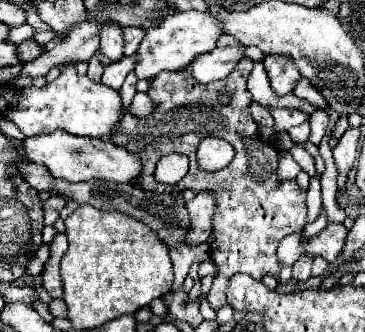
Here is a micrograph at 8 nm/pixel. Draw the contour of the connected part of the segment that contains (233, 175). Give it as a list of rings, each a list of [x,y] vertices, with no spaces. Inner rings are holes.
[[[243,58],[243,60],[237,62],[237,68],[227,78],[223,78],[219,82],[213,82],[213,84],[205,84],[205,86],[197,84],[195,80],[189,80],[189,76],[185,76],[185,70],[181,70],[181,72],[161,72],[157,78],[151,80],[151,86],[149,86],[149,96],[151,96],[151,100],[155,104],[153,114],[149,118],[137,118],[133,114],[127,114],[127,118],[123,118],[121,124],[117,124],[117,128],[113,130],[113,136],[109,136],[109,140],[113,140],[115,144],[121,144],[121,146],[129,148],[129,152],[141,156],[143,174],[141,174],[141,180],[137,180],[139,188],[155,190],[155,192],[167,192],[167,184],[161,184],[161,182],[155,180],[155,166],[157,166],[161,154],[165,156],[165,154],[177,152],[177,154],[183,154],[183,156],[189,158],[189,172],[185,174],[183,180],[169,186],[171,192],[179,192],[179,190],[185,190],[185,188],[191,188],[193,192],[199,192],[203,188],[209,188],[209,190],[213,190],[217,194],[217,212],[213,216],[213,242],[211,242],[211,260],[213,260],[213,264],[217,268],[217,276],[215,276],[213,286],[211,286],[211,290],[207,294],[207,300],[209,300],[213,310],[219,310],[219,308],[223,308],[227,304],[225,288],[229,286],[231,276],[237,274],[237,272],[249,274],[255,280],[261,280],[265,274],[271,274],[271,276],[279,278],[281,262],[277,260],[277,244],[289,234],[299,234],[303,230],[303,226],[307,224],[307,202],[305,202],[307,191],[299,188],[295,180],[277,182],[276,147],[270,142],[263,142],[257,136],[255,120],[249,114],[251,94],[247,92],[245,82],[247,82],[247,76],[249,76],[251,68],[253,68],[253,60]],[[225,90],[231,92],[231,100],[229,100],[227,106],[221,106],[217,102],[217,94],[225,92]],[[207,136],[223,138],[235,148],[235,158],[223,170],[207,172],[207,170],[201,170],[197,166],[197,156],[195,156],[197,146]]]

